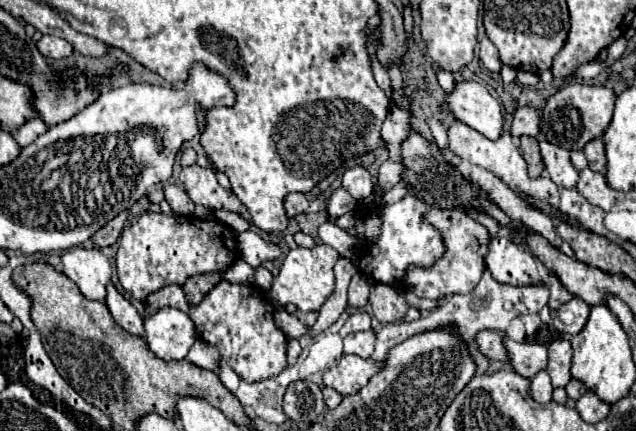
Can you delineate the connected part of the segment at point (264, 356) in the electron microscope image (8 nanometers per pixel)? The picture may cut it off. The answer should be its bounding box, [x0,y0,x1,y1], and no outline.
[178,279,286,383]

